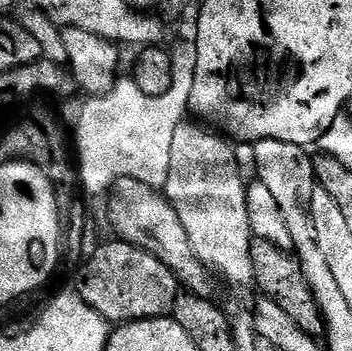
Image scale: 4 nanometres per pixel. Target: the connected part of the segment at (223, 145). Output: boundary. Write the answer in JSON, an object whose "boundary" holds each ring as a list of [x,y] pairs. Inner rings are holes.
{"boundary":[[[182,123],[174,131],[170,175],[162,192],[178,213],[178,219],[182,219],[194,255],[198,255],[200,262],[215,276],[217,273],[226,284],[244,289],[253,284],[254,275],[250,263],[253,236],[250,215],[246,211],[248,185],[240,174],[235,148],[219,132],[200,123],[188,124]]]}

